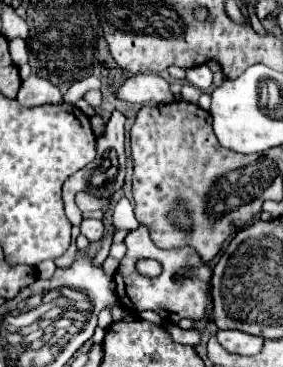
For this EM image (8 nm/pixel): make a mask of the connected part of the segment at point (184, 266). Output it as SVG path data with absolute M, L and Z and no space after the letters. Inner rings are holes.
M139 225L137 229L129 231L123 243L127 247L127 253L119 263L121 279L119 279L119 269L117 269L115 283L117 283L117 297L129 311L135 309L137 313L141 313L141 311L151 309L151 311L157 311L163 317L163 321L167 321L167 323L177 323L183 317L187 317L195 323L207 321L207 317L209 317L207 305L209 305L213 269L209 263L205 263L197 255L197 251L193 247L163 251L157 245L153 245L149 231L147 231L147 225ZM145 257L157 259L163 265L163 273L159 277L149 279L149 277L143 277L135 271L137 259L145 259Z

